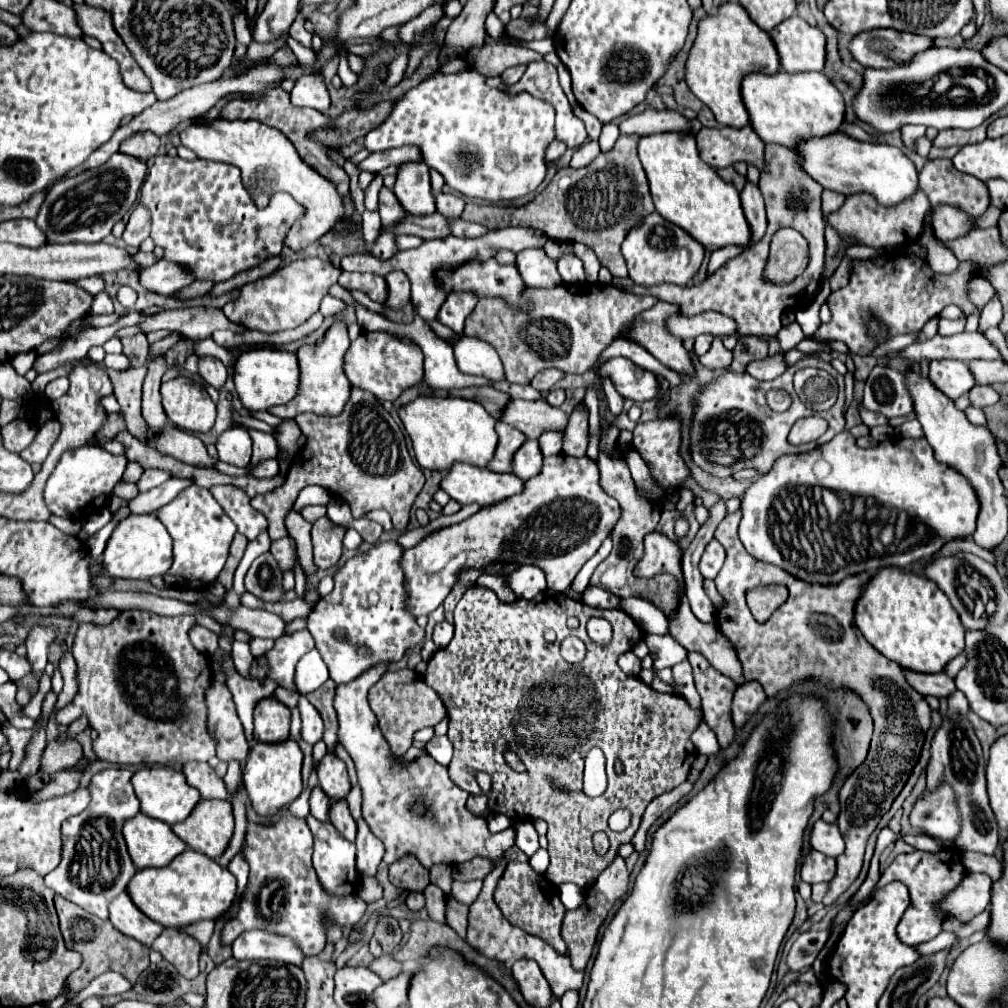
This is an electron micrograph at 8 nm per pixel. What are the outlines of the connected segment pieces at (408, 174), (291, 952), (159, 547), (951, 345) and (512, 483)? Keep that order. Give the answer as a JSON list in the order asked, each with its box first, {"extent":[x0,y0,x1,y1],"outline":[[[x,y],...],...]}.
[{"extent":[394,162,436,216],"outline":[[[408,162],[398,166],[394,194],[410,214],[424,216],[436,212],[430,174],[424,162]]]},{"extent":[232,930,304,966],"outline":[[[270,930],[242,932],[232,944],[232,956],[236,960],[278,960],[294,966],[302,966],[304,962],[304,952],[290,936]]]},{"extent":[102,512,172,580],"outline":[[[156,512],[130,514],[124,520],[120,520],[118,526],[114,528],[106,544],[102,562],[112,578],[150,580],[152,576],[162,576],[172,564],[172,538],[168,536],[164,524],[158,520]]]},{"extent":[900,332,1002,362],"outline":[[[960,332],[956,336],[934,336],[932,340],[918,340],[910,344],[906,350],[900,352],[904,358],[922,362],[922,360],[942,360],[942,358],[956,358],[962,362],[976,360],[976,358],[986,358],[986,360],[996,360],[1002,358],[1000,350],[982,334],[974,332]]]},{"extent":[440,462,522,504],"outline":[[[454,462],[442,476],[440,488],[458,504],[496,504],[508,496],[520,494],[522,480],[510,474],[498,474],[464,462]]]}]

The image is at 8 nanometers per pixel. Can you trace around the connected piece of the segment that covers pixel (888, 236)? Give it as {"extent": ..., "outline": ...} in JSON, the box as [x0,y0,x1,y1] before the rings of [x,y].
{"extent":[830,188,930,256],"outline":[[[920,188],[910,198],[906,198],[902,204],[896,204],[896,206],[882,206],[882,204],[878,204],[878,200],[874,196],[868,196],[866,193],[848,196],[844,202],[844,208],[830,214],[830,224],[842,236],[840,256],[844,256],[846,246],[854,244],[852,238],[858,244],[864,244],[864,246],[870,246],[876,250],[890,248],[896,244],[902,244],[902,246],[914,244],[916,238],[920,236],[922,222],[924,222],[924,216],[928,210],[930,210],[930,202]]]}

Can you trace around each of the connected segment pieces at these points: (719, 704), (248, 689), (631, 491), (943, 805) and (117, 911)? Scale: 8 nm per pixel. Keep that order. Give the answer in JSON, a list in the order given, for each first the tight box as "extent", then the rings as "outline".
[{"extent":[688,652,736,748],"outline":[[[690,652],[688,660],[694,668],[696,690],[702,698],[704,720],[718,736],[720,748],[728,748],[734,738],[734,724],[732,724],[732,696],[736,692],[736,684],[728,680],[728,676],[716,672],[708,660],[700,652]]]},{"extent":[212,656,278,746],"outline":[[[228,656],[222,664],[212,664],[214,670],[224,670],[228,674],[228,690],[232,692],[232,698],[234,698],[234,704],[236,704],[236,712],[238,712],[238,718],[244,726],[244,734],[246,734],[246,740],[248,744],[252,746],[254,744],[254,728],[252,728],[252,710],[254,710],[254,704],[266,696],[270,696],[276,688],[278,688],[278,682],[272,680],[272,678],[264,678],[264,680],[254,680],[254,684],[246,678],[242,678],[236,668],[234,668],[234,662],[232,658]]]},{"extent":[592,452,660,586],"outline":[[[600,452],[598,456],[598,470],[600,470],[600,486],[604,488],[604,492],[612,498],[616,498],[620,502],[620,508],[622,508],[622,516],[618,520],[618,524],[614,526],[612,530],[612,540],[614,540],[614,548],[610,552],[610,556],[594,570],[594,576],[592,576],[592,584],[600,586],[600,576],[612,568],[612,566],[618,566],[624,562],[626,568],[632,570],[632,564],[636,564],[636,560],[640,560],[640,552],[644,552],[644,542],[642,538],[650,532],[655,530],[660,520],[660,506],[644,500],[638,496],[636,492],[636,484],[630,476],[630,470],[626,466],[624,460],[608,460],[608,456],[604,456],[604,452]]]},{"extent":[910,788,960,840],"outline":[[[940,788],[940,792],[934,794],[926,792],[916,802],[910,822],[930,836],[954,840],[956,832],[960,832],[960,816],[956,816],[956,800],[952,800],[952,792],[948,792],[948,788]]]},{"extent":[110,892,164,946],"outline":[[[122,892],[112,904],[110,904],[110,922],[116,926],[116,930],[120,930],[122,934],[136,938],[138,942],[142,942],[144,946],[152,946],[152,942],[162,934],[164,926],[150,920],[148,916],[144,916],[134,902],[130,900],[130,896],[126,892]]]}]

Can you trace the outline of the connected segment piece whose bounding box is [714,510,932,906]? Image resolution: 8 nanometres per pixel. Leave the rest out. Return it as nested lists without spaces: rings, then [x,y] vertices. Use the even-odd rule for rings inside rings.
[[[740,510],[726,516],[718,524],[714,538],[726,550],[726,562],[716,578],[716,588],[726,600],[724,608],[718,610],[718,626],[724,630],[724,636],[732,640],[740,662],[744,664],[744,676],[760,682],[770,698],[792,690],[792,686],[802,680],[820,682],[830,690],[852,688],[852,692],[856,692],[858,698],[868,704],[874,720],[874,736],[868,756],[840,788],[842,810],[836,824],[844,836],[846,850],[838,858],[836,876],[828,884],[828,892],[822,900],[824,906],[830,906],[858,878],[870,834],[902,792],[914,764],[920,758],[926,732],[932,724],[932,710],[924,696],[906,682],[902,668],[880,656],[880,652],[876,652],[876,648],[864,640],[862,632],[854,624],[854,606],[862,596],[864,584],[872,576],[870,572],[848,576],[834,586],[814,586],[796,580],[782,568],[752,558],[738,538],[738,522]],[[764,584],[782,584],[790,594],[788,600],[764,624],[758,624],[746,606],[746,592]],[[878,782],[882,782],[886,788],[880,790]]]

